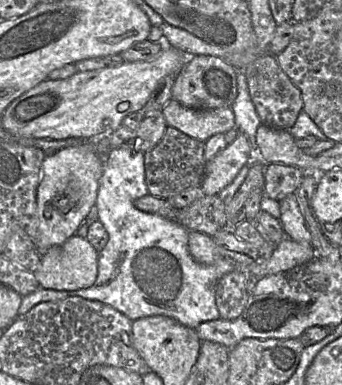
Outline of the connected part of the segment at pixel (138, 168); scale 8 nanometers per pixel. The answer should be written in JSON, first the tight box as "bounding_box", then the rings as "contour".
{"bounding_box":[18,136,239,329],"contour":[[[108,136],[92,137],[92,148],[105,160],[104,172],[100,180],[96,205],[91,209],[86,222],[98,220],[105,227],[109,240],[98,253],[98,275],[89,288],[74,291],[45,289],[23,296],[18,316],[26,314],[41,302],[59,301],[67,297],[78,296],[88,300],[97,300],[113,307],[132,321],[147,316],[163,315],[175,319],[182,325],[195,329],[203,322],[220,319],[215,304],[217,282],[227,273],[239,268],[232,258],[220,258],[212,265],[202,265],[194,261],[188,250],[189,230],[178,221],[171,221],[159,215],[146,213],[134,205],[136,199],[149,194],[145,181],[144,152],[132,147],[112,149]]]}

